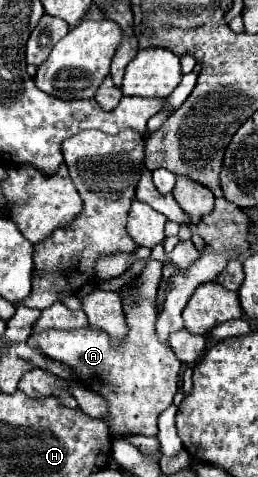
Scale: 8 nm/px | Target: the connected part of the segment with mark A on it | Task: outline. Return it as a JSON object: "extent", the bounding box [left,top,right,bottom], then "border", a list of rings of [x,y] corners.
{"extent":[28,260,182,436],"border":[[[148,260],[144,270],[138,274],[134,288],[122,288],[122,308],[126,316],[128,334],[114,344],[104,330],[84,326],[78,330],[44,330],[34,332],[28,338],[32,348],[42,350],[50,360],[68,366],[76,374],[76,384],[100,394],[108,402],[108,416],[104,422],[110,426],[114,436],[156,436],[156,418],[164,412],[176,394],[178,374],[182,362],[176,358],[172,348],[156,338],[156,292],[162,280],[162,262]]]}

